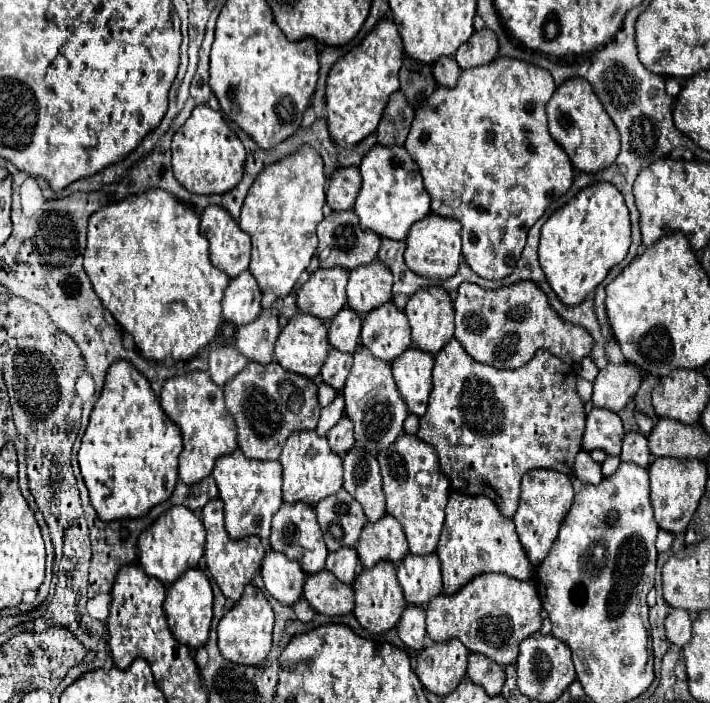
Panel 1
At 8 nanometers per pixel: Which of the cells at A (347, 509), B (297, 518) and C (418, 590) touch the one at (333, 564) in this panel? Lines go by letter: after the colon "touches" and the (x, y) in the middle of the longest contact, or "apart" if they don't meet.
A: touches (341, 548)
B: touches (325, 559)
C: apart

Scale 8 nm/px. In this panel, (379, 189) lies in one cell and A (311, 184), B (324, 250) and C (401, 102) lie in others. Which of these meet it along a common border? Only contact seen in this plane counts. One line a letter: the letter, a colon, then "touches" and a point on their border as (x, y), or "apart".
A: apart
B: touches (363, 228)
C: touches (389, 146)

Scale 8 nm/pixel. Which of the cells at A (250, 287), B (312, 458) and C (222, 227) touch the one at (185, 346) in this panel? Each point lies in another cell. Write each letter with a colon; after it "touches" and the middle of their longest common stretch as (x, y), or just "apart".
A: touches (221, 300)
B: apart
C: touches (209, 250)

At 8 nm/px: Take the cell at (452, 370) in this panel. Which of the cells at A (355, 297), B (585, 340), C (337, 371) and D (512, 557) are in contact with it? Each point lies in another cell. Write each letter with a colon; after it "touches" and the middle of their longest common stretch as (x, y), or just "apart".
A: apart
B: touches (514, 368)
C: apart
D: touches (487, 498)

